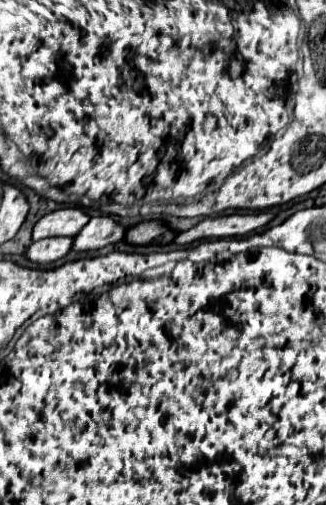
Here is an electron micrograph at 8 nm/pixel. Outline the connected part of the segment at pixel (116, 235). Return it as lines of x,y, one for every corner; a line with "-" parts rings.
103,215
103,217
93,217
85,229
79,231
79,235
75,235
73,241
73,249
75,251
91,251
91,249
101,249
105,245
117,243
125,237
125,227
117,221
113,221
113,217

